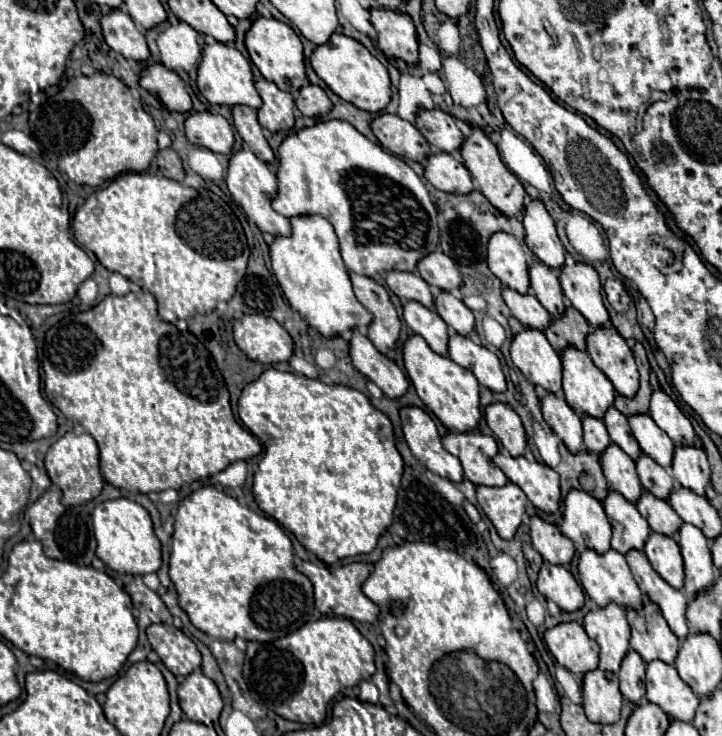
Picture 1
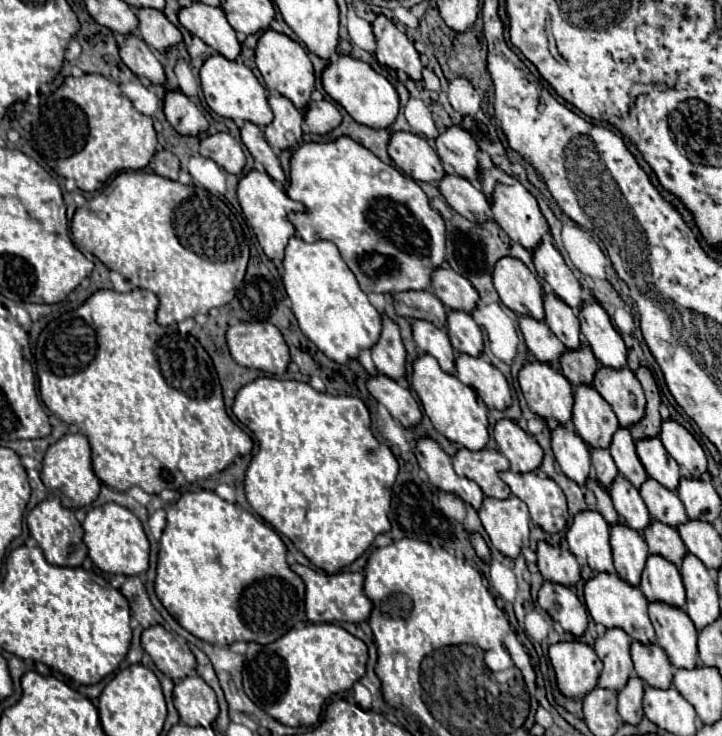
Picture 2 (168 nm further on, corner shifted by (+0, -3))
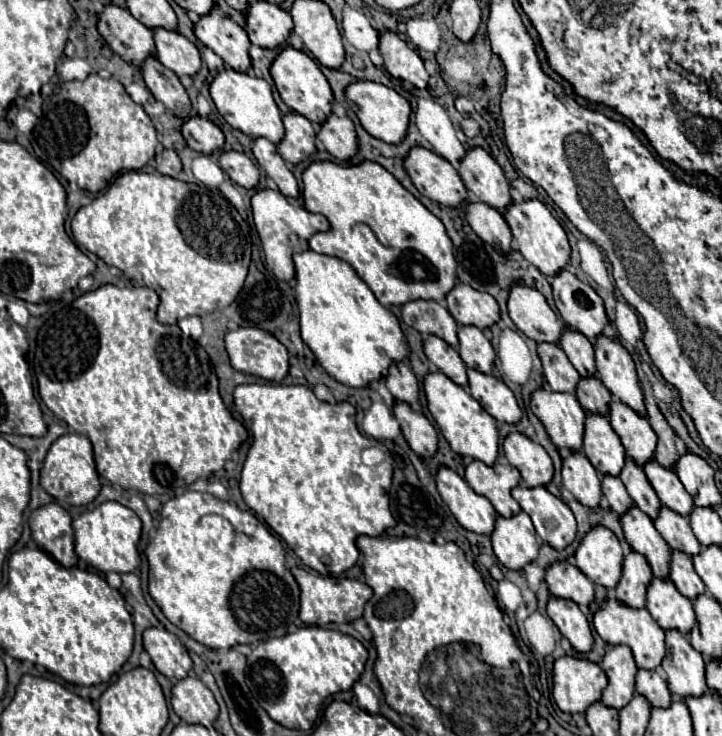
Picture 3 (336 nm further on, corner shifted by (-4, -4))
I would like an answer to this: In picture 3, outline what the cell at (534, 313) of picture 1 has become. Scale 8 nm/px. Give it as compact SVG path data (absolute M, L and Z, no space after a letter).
M538 342L538 356L544 368L544 378L552 390L574 392L574 380L578 380L576 368L558 344Z

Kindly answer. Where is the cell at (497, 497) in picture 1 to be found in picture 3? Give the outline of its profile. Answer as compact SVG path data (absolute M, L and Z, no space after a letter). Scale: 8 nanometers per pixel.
M520 512L516 516L510 516L510 518L504 518L504 516L498 516L496 518L496 526L494 526L494 536L490 534L490 538L494 538L494 554L498 558L500 564L504 564L506 568L510 570L522 570L524 564L536 560L538 556L538 538L536 538L536 532L534 532L534 524L530 520L530 516L526 512Z

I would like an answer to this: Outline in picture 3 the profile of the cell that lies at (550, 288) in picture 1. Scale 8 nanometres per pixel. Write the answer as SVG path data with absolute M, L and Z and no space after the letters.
M566 326L560 336L560 348L566 352L568 360L574 364L578 374L586 376L586 372L596 372L592 342L580 330Z

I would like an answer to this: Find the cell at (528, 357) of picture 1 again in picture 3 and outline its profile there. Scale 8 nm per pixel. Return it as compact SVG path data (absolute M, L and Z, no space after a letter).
M538 388L532 392L530 410L540 418L560 452L582 448L586 412L574 394Z

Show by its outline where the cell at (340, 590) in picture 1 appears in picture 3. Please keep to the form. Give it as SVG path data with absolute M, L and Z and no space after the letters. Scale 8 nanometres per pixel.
M294 566L292 574L296 582L300 584L300 620L304 624L314 624L314 626L326 626L326 624L342 624L342 622L352 622L362 616L364 604L372 596L372 588L364 582L352 580L352 578L322 578L320 574L312 574L306 568Z

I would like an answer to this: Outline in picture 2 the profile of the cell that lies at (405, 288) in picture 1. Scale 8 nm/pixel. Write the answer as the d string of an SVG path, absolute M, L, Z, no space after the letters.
M402 291L394 295L394 309L402 317L424 319L436 327L446 327L446 309L430 291Z

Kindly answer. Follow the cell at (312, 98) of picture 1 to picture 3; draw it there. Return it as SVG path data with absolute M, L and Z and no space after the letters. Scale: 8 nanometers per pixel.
M332 114L318 130L316 134L324 148L338 160L348 160L354 156L356 146L358 146L358 138L354 132L354 124L348 116L338 118L336 114Z

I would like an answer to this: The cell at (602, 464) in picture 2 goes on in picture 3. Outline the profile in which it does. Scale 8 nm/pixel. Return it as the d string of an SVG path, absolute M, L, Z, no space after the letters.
M604 474L602 476L602 492L608 500L608 506L618 514L624 514L632 506L632 500L626 492L626 486L622 484L622 480L618 476Z

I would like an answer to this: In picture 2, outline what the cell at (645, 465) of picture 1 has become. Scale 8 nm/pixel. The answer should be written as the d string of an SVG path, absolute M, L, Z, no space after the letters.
M646 479L640 495L650 511L650 519L658 519L670 527L678 527L688 521L686 509L674 491L668 491L654 479Z

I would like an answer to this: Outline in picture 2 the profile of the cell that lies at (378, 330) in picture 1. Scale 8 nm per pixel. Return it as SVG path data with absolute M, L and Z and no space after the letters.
M386 315L382 317L382 335L372 347L372 359L380 375L386 375L394 381L400 381L406 375L406 349L400 339L398 325Z

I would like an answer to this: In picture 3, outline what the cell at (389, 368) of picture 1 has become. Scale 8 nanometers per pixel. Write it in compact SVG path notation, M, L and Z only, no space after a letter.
M396 400L394 416L400 422L400 428L408 446L418 456L426 456L426 458L434 456L438 438L436 438L436 430L432 422L424 414L418 414L416 410L412 410L412 406L402 400Z

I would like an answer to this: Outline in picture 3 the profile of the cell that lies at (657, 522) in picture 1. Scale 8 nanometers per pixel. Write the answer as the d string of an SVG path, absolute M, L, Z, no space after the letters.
M672 550L672 554L670 554L670 580L690 600L694 600L694 596L698 596L706 590L700 576L694 572L692 558L678 550Z

